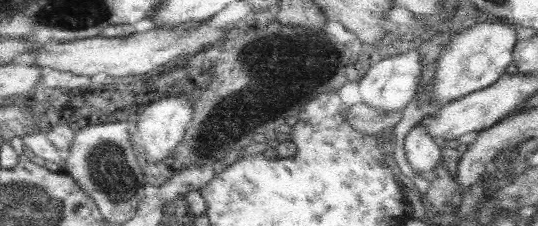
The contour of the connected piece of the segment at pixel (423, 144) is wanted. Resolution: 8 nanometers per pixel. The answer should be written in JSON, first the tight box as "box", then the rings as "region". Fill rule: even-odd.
{"box":[405,126,443,174],"region":[[[425,126],[411,128],[411,132],[405,138],[405,154],[407,154],[407,162],[411,164],[413,172],[419,172],[419,174],[421,172],[435,172],[435,166],[441,162],[441,156],[443,156],[439,144],[441,144],[441,140],[433,138]]]}

